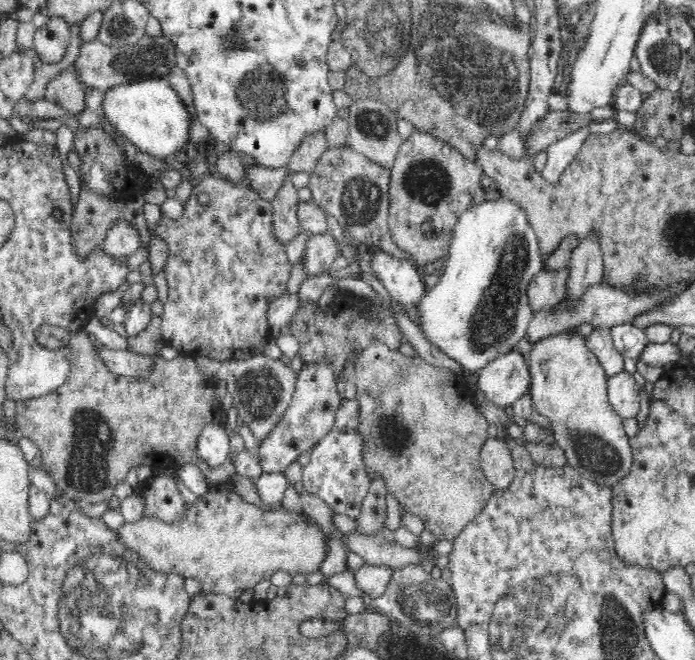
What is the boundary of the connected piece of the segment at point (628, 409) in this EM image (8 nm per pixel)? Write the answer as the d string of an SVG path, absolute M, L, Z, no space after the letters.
M622 370L615 376L607 378L606 394L613 409L624 418L635 418L639 412L638 384L632 374Z

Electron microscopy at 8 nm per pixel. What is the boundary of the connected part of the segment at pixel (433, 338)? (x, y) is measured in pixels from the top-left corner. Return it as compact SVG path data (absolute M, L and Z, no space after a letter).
M501 194L500 198L496 201L484 201L481 204L474 205L468 210L464 210L458 217L454 226L453 235L449 241L449 254L447 262L444 267L444 274L440 278L434 278L436 285L427 289L422 302L418 302L415 306L416 317L418 321L421 321L421 330L426 336L426 339L432 343L438 350L448 356L450 359L456 361L461 365L463 371L471 373L479 373L482 368L485 368L491 360L494 360L496 356L508 353L510 350L516 348L516 344L525 336L534 314L529 306L527 286L528 282L532 280L535 274L542 271L541 248L538 244L538 237L535 230L529 223L528 215L525 208L522 208L515 200L510 200L507 196Z

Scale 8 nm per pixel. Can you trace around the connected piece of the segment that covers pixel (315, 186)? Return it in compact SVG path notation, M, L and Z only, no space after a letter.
M328 144L320 158L322 160L317 161L310 172L308 187L312 190L311 202L326 214L334 216L341 228L350 224L362 224L374 216L378 224L382 222L382 232L386 234L390 170L378 163L369 162L364 155L360 155L346 144L336 147Z

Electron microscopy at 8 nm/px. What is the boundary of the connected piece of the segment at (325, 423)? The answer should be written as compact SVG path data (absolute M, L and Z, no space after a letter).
M331 358L304 363L302 372L296 380L296 390L280 422L270 431L270 436L259 445L257 454L264 473L284 473L286 468L296 462L304 452L311 452L324 439L324 436L336 429L336 411L344 400L338 392L336 367Z

